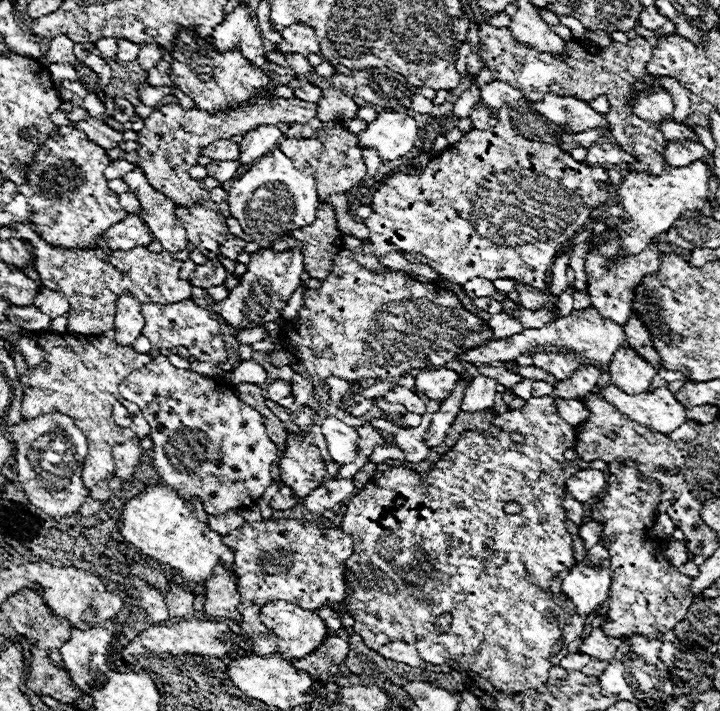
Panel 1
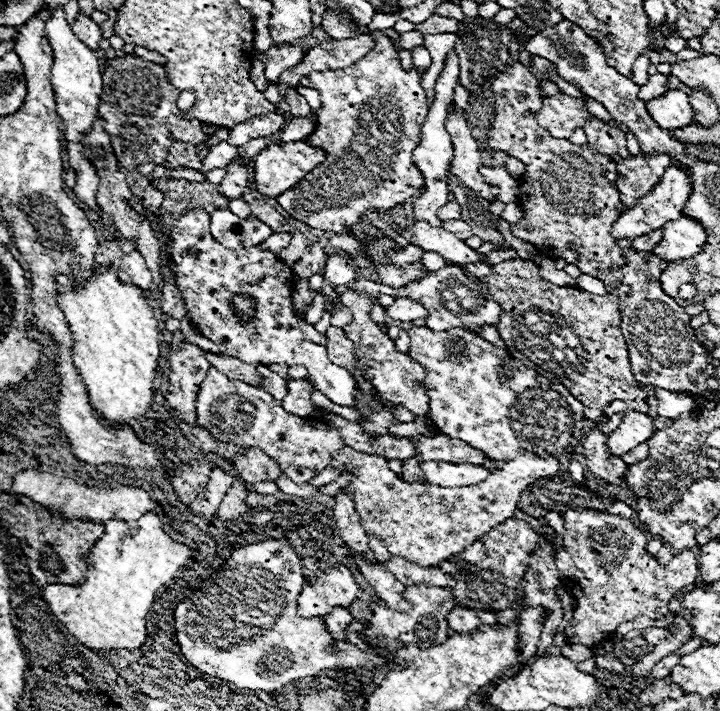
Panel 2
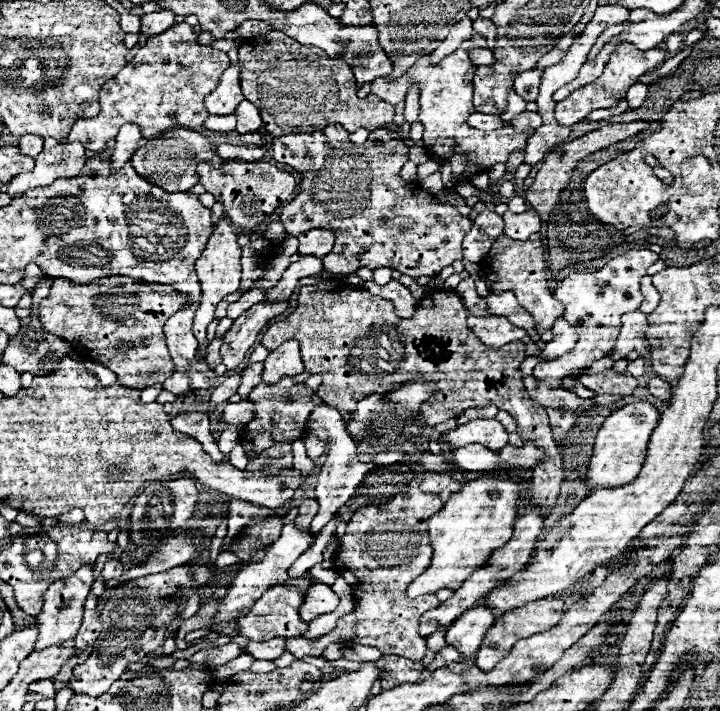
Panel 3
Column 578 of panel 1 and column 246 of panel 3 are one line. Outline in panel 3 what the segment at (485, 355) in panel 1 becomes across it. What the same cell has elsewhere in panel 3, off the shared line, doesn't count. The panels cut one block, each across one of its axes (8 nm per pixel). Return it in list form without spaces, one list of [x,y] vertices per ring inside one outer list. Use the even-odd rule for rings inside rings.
[[[264,298],[256,306],[248,308],[240,318],[236,318],[232,328],[224,334],[224,344],[220,348],[222,364],[228,370],[236,370],[244,362],[250,348],[256,344],[256,336],[266,326],[266,322],[286,312],[288,306],[290,306],[290,300],[266,302]]]

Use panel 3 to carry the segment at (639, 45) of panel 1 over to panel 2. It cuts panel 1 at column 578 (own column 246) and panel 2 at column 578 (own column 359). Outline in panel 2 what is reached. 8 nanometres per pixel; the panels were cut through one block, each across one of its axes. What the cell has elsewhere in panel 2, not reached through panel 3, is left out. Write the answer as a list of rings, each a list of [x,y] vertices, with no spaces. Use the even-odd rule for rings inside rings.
[[[556,94],[546,96],[536,120],[554,138],[570,138],[574,130],[584,128],[585,123],[592,120],[592,114],[586,108],[586,100]]]

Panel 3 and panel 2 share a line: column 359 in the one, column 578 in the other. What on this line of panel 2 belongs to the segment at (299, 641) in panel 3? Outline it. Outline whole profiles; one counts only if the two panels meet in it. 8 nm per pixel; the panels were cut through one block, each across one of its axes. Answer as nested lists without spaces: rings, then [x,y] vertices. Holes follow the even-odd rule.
[[[584,508],[568,510],[562,518],[566,528],[566,548],[556,556],[556,566],[572,588],[576,600],[574,616],[564,630],[570,644],[600,644],[606,634],[636,616],[654,620],[664,618],[668,614],[668,600],[680,588],[694,584],[700,576],[698,560],[690,550],[676,554],[668,566],[660,566],[656,558],[644,556],[648,538],[638,522]]]

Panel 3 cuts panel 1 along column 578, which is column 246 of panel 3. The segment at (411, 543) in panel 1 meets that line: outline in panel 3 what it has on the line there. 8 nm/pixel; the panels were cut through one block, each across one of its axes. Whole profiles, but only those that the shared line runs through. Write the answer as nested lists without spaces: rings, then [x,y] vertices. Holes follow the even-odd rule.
[[[254,362],[254,366],[248,366],[246,370],[242,370],[242,380],[240,380],[240,388],[237,393],[242,400],[247,400],[250,390],[260,384],[260,376],[262,376],[262,362]],[[306,575],[296,578],[292,582],[292,586],[272,586],[270,590],[266,590],[262,594],[262,598],[254,602],[252,616],[242,616],[238,620],[242,636],[248,640],[256,640],[256,642],[268,642],[272,638],[292,638],[292,636],[304,634],[308,630],[308,624],[302,622],[298,608],[300,608],[300,602],[308,590],[310,580],[311,578]]]

